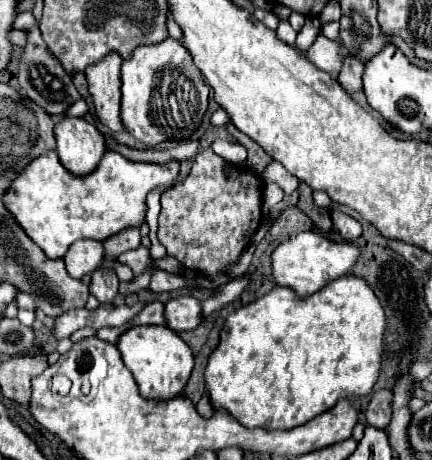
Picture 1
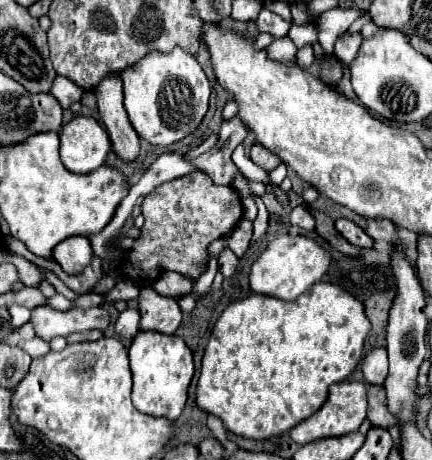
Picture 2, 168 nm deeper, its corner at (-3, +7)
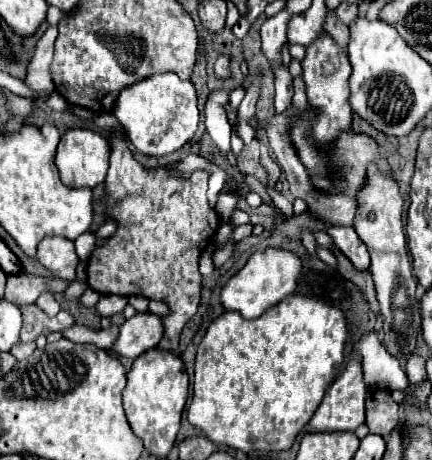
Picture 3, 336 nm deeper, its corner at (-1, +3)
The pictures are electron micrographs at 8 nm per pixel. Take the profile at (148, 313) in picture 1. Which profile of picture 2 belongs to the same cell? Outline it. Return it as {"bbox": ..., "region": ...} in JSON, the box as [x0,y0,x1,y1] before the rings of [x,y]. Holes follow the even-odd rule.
{"bbox":[115,308,139,340],"region":[[[127,308],[125,312],[121,312],[119,318],[117,318],[117,322],[115,322],[115,332],[117,332],[117,336],[119,336],[121,340],[131,340],[131,338],[139,332],[137,320],[139,320],[137,310],[129,310],[129,308]]]}

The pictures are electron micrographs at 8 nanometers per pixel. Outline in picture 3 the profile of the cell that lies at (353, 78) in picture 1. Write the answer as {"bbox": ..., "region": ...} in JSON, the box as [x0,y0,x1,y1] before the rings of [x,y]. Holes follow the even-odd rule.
{"bbox":[325,14,349,48],"region":[[[329,14],[327,16],[327,20],[325,20],[325,32],[335,40],[335,44],[337,46],[341,46],[341,48],[345,48],[347,44],[349,44],[349,26],[347,24],[343,24],[343,22],[339,22],[333,14]]]}

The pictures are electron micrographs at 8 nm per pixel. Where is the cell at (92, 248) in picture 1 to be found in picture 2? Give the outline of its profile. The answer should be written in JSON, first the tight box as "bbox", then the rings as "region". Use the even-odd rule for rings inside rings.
{"bbox":[51,236,93,274],"region":[[[71,236],[59,242],[51,254],[67,274],[81,274],[91,262],[93,250],[85,236]]]}

